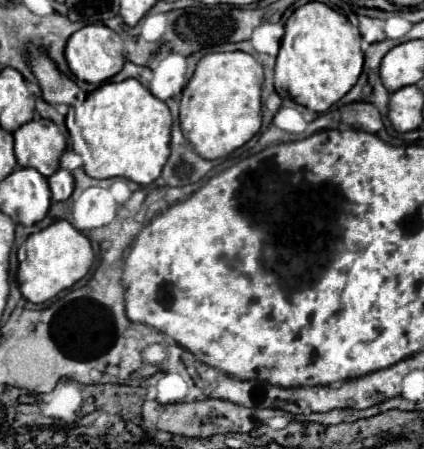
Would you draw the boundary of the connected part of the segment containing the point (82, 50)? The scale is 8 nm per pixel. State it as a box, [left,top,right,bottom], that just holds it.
[65,23,125,85]

